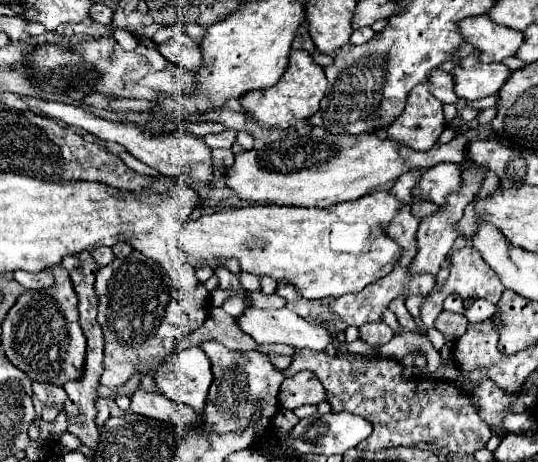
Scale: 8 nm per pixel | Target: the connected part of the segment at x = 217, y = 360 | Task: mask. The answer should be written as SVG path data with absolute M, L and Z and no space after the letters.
M205 340L199 344L199 348L209 356L213 364L213 386L207 396L205 406L205 422L209 422L213 432L233 432L243 430L245 422L249 422L255 400L261 400L263 416L261 416L261 430L257 430L257 440L267 436L271 430L271 420L277 414L277 394L279 384L285 380L285 374L277 370L261 352L235 352L225 348L217 340Z

